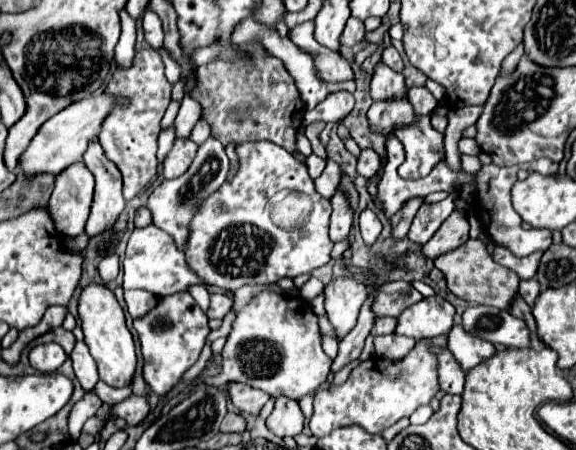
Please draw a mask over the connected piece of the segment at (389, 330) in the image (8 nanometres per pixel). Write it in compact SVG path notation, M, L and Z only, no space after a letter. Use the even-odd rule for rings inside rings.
M377 318L373 330L371 330L371 336L379 336L379 334L395 334L395 326L397 326L397 320L395 318Z

